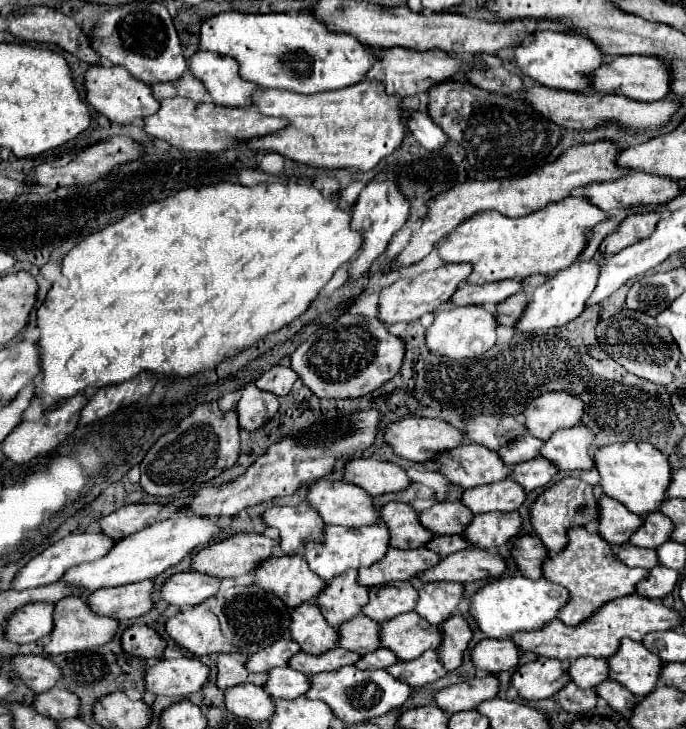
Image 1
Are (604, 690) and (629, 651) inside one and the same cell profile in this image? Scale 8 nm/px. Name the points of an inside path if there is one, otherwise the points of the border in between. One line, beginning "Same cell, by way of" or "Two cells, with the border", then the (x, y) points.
Two cells, with the border (608, 678), (626, 687), (633, 695), (638, 696), (639, 699)

